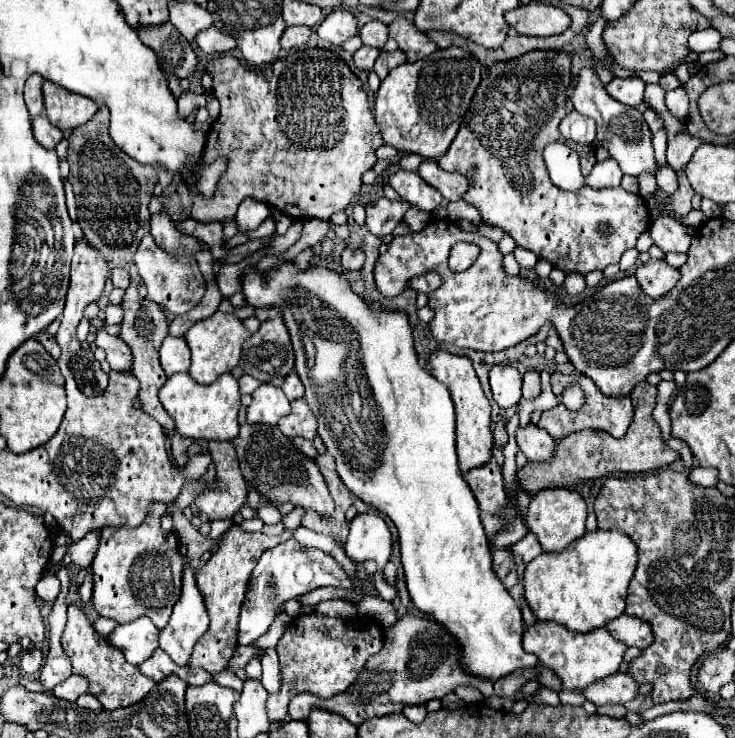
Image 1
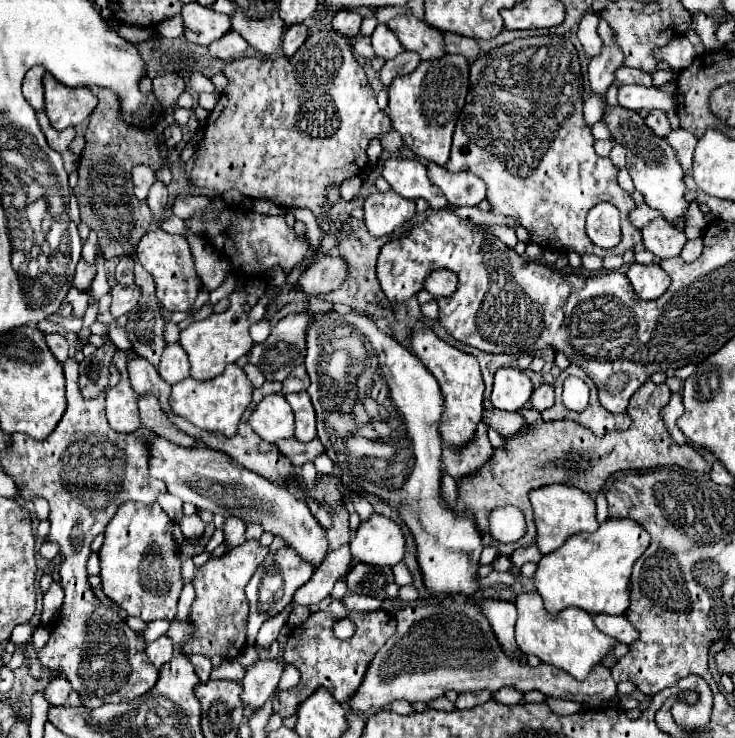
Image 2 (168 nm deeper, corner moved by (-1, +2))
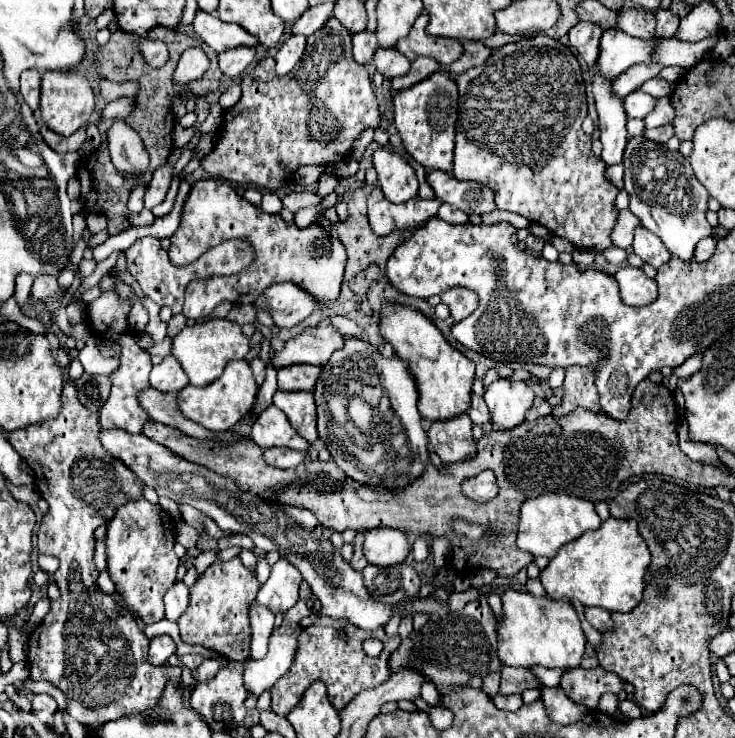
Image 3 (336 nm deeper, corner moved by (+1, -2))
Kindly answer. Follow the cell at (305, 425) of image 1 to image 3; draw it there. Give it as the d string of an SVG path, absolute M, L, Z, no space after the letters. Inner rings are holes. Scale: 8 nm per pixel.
M282 392L274 394L274 406L278 406L290 420L292 428L310 444L318 440L316 430L316 404L312 392Z

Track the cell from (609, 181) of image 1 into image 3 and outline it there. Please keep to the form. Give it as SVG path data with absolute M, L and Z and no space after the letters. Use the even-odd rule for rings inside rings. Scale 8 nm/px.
M594 68L594 76L592 76L592 94L600 116L598 122L600 142L604 144L602 160L606 164L620 164L628 142L628 134L626 134L628 116L624 112L624 100L612 92L612 80L602 76L598 68Z

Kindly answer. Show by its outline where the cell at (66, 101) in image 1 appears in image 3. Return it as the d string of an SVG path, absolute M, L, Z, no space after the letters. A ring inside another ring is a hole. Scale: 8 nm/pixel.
M76 70L68 72L44 72L42 74L42 94L40 94L40 112L42 120L50 130L62 136L74 134L78 128L86 126L90 120L90 114L94 110L94 92L90 88L90 82L86 76L82 76Z

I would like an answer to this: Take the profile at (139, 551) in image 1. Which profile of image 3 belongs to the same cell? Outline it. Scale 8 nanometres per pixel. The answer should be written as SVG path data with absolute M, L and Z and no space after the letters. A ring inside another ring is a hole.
M144 498L122 504L114 514L114 520L108 524L108 572L126 606L142 618L144 624L154 624L164 618L162 598L176 582L176 570L180 564L180 558L174 554L172 546L174 520L160 508L160 504L152 504Z

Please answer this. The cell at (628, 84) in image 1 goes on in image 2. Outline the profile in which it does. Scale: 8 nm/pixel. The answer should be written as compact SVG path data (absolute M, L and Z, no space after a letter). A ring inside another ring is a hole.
M622 85L618 88L618 102L620 102L620 106L636 110L636 112L642 108L646 108L646 110L658 108L664 112L674 112L677 108L674 94L668 94L654 86Z

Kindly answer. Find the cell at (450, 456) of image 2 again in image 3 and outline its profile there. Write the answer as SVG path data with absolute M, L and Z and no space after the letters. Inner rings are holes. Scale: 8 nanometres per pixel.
M462 414L452 420L436 420L428 428L430 448L442 458L444 464L460 462L476 454L476 440L470 434L472 420Z

